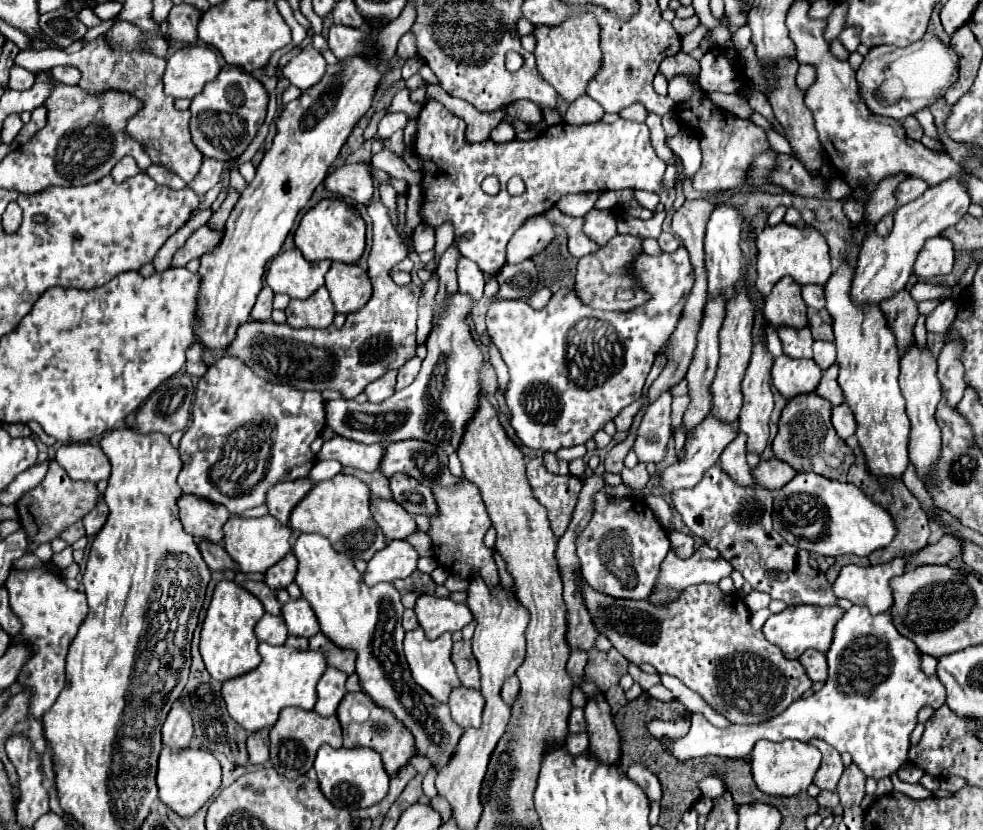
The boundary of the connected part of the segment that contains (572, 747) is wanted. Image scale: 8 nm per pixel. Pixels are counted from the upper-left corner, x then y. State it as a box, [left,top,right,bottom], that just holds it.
[565,733,589,756]

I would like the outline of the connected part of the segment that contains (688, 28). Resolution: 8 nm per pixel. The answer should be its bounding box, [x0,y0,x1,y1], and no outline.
[672,16,698,36]

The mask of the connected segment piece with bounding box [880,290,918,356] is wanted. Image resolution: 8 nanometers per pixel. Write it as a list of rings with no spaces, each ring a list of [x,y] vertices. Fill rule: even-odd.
[[[900,290],[898,294],[894,294],[890,300],[882,302],[880,306],[886,312],[890,328],[896,334],[900,356],[902,356],[908,348],[908,342],[914,336],[914,324],[918,320],[918,302],[910,296],[908,290]]]

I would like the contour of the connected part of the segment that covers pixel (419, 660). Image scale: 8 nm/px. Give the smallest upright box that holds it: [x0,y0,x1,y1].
[404,628,460,704]

